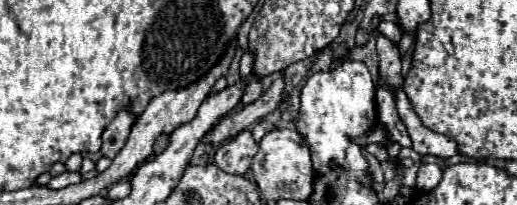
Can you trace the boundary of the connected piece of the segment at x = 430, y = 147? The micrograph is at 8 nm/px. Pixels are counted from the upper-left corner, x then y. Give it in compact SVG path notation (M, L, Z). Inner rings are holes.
M399 89L395 93L395 101L397 101L399 117L407 125L409 137L413 141L413 149L419 155L433 155L433 157L439 157L439 159L449 159L449 157L457 155L457 143L453 139L445 137L445 135L429 131L421 123L421 119L417 117L417 113L413 113L413 107L409 105L409 99L405 97L403 89Z

